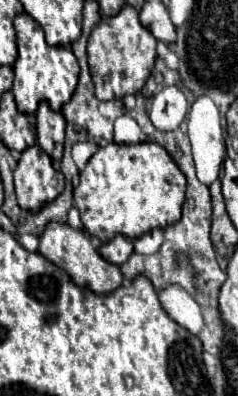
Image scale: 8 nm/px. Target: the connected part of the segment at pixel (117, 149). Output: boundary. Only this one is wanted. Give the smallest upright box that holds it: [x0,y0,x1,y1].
[73,142,185,244]

